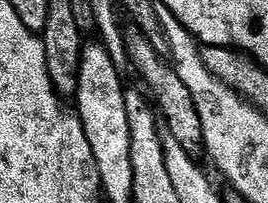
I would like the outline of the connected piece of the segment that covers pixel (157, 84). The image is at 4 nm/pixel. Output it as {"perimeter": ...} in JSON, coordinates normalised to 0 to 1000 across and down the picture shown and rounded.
{"perimeter":[[[485,133],[485,148],[474,138],[463,167],[474,271],[485,281],[496,355],[504,365],[515,355],[545,394],[549,429],[541,433],[597,542],[623,650],[634,650],[642,675],[675,704],[687,744],[701,744],[709,773],[735,778],[757,749],[761,719],[746,626],[746,547],[731,547],[716,448],[687,429],[687,404],[672,394],[672,369],[649,345],[646,315],[608,266],[590,261],[582,232],[567,232],[567,212],[552,212],[552,192],[515,138]]]}

